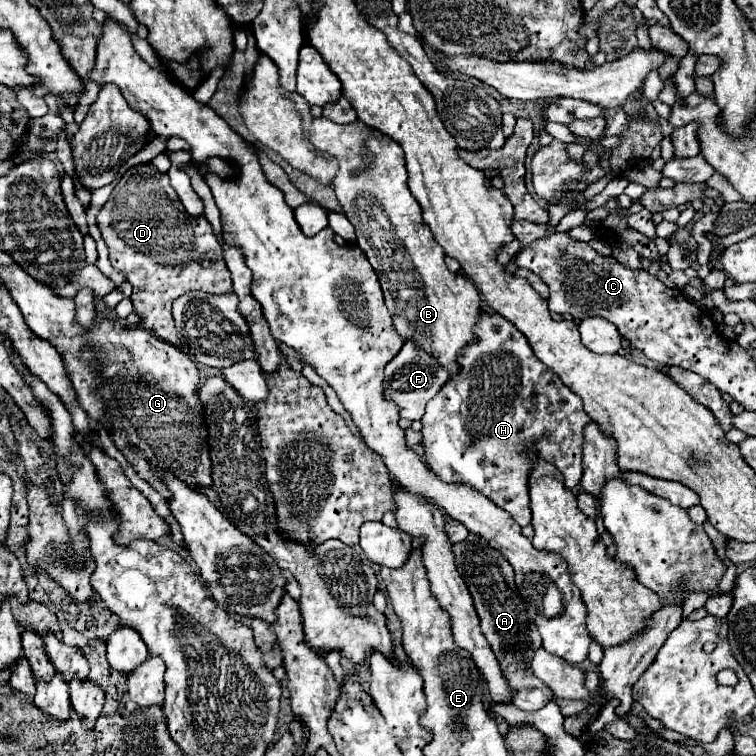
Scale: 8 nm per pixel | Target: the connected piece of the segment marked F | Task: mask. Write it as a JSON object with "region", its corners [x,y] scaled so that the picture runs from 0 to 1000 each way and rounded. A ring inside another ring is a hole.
{"region":[[[537,451],[529,467],[511,483],[511,504],[508,520],[511,528],[521,530],[529,538],[529,552],[542,557],[553,557],[561,549],[563,533],[582,517],[582,512],[593,504],[590,485],[579,483],[563,464],[558,464],[548,451]]]}

